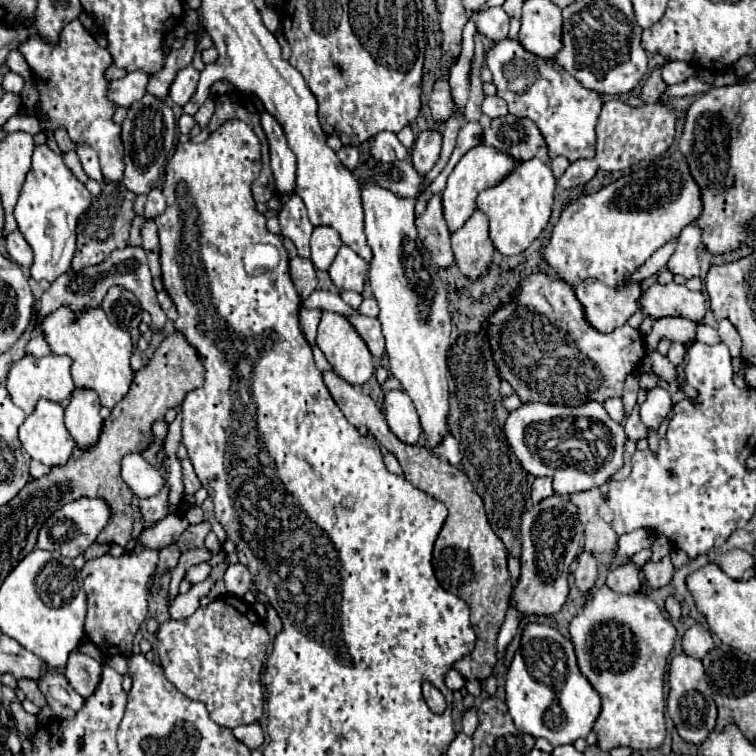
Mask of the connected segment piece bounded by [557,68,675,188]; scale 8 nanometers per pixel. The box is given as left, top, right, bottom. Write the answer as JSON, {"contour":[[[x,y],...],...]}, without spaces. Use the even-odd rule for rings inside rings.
{"contour":[[[655,68],[641,88],[641,100],[645,102],[645,106],[631,108],[617,100],[605,102],[603,110],[599,114],[599,124],[597,124],[597,154],[595,154],[595,158],[591,158],[591,160],[583,158],[583,160],[571,162],[569,168],[565,170],[565,174],[561,178],[557,178],[557,186],[561,186],[561,188],[581,186],[581,184],[587,184],[599,168],[609,170],[609,172],[623,170],[635,162],[651,160],[651,158],[663,154],[671,146],[673,136],[675,136],[673,108],[669,108],[661,102],[665,88],[667,88],[667,84],[661,78],[661,68]]]}

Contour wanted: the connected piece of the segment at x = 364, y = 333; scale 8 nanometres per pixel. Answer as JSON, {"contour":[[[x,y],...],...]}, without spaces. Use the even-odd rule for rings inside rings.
{"contour":[[[351,316],[349,322],[357,328],[359,336],[365,340],[365,344],[369,346],[369,352],[375,358],[381,358],[385,354],[385,340],[381,334],[381,324],[377,322],[377,318],[369,318],[369,316]]]}

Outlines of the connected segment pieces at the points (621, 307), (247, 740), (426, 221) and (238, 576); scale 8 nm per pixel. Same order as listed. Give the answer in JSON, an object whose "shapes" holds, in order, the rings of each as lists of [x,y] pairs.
{"shapes":[[[[595,278],[583,280],[573,290],[579,304],[583,306],[585,320],[603,334],[623,326],[637,312],[637,298],[641,296],[639,284],[619,292]]],[[[255,722],[255,724],[249,724],[249,726],[237,726],[233,730],[235,738],[239,742],[243,742],[249,750],[253,748],[259,748],[263,744],[263,732],[261,732],[261,726]]],[[[433,196],[427,204],[427,210],[421,218],[417,218],[417,232],[425,246],[425,250],[431,254],[431,260],[439,268],[449,268],[453,260],[451,250],[451,232],[443,218],[443,206],[441,196]]],[[[229,564],[227,570],[225,570],[225,586],[227,586],[227,592],[233,594],[233,596],[243,596],[249,588],[251,588],[251,574],[247,570],[245,564]]]]}

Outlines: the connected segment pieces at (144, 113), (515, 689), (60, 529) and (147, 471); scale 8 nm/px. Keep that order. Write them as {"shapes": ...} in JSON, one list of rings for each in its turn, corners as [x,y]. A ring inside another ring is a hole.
{"shapes":[[[[145,94],[129,108],[129,114],[123,122],[121,140],[125,146],[123,184],[135,194],[149,194],[161,182],[161,172],[175,140],[175,116],[171,106],[165,100]]],[[[531,622],[523,630],[521,646],[507,670],[505,692],[505,702],[517,730],[535,738],[547,738],[553,746],[573,744],[577,738],[585,738],[601,710],[599,694],[577,666],[573,642],[565,638],[557,628],[539,622]],[[535,662],[545,664],[543,678],[533,676],[531,664]]],[[[79,498],[75,502],[65,504],[63,508],[59,508],[41,528],[39,532],[39,542],[37,548],[43,550],[59,550],[63,556],[67,558],[75,558],[79,554],[83,554],[97,538],[97,534],[109,524],[113,516],[111,506],[107,504],[107,500],[103,498]]],[[[129,454],[123,458],[121,476],[139,498],[151,498],[165,486],[163,472],[151,466],[141,454]]]]}

